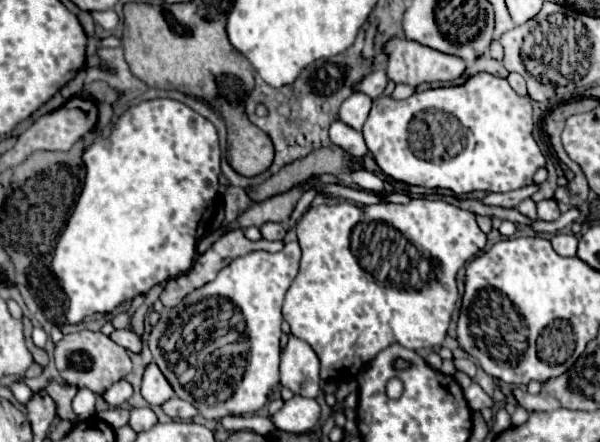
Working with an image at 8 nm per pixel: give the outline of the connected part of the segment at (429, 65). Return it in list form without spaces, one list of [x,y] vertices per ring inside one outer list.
[[[393,38],[387,42],[385,52],[389,54],[389,66],[387,66],[387,76],[393,82],[401,82],[401,84],[409,84],[409,86],[419,86],[423,82],[449,82],[449,80],[457,80],[463,76],[465,72],[465,60],[457,58],[457,56],[449,56],[449,54],[441,54],[433,48],[427,48],[419,42],[413,40],[405,40],[405,38]]]

